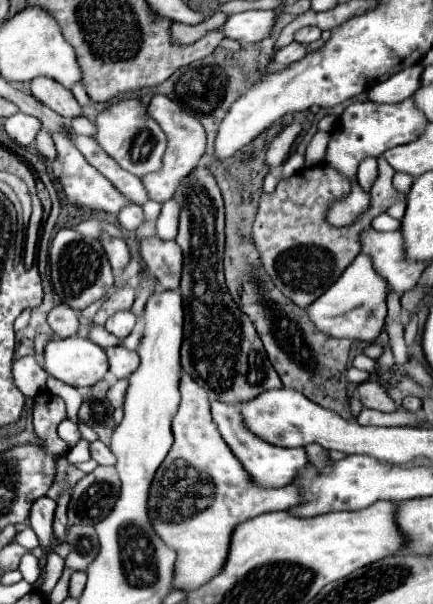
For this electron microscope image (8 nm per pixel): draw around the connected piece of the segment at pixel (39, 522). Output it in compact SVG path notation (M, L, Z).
M42 497L32 505L32 511L30 511L30 527L36 531L42 547L48 547L50 541L52 541L54 507L56 507L54 499Z

